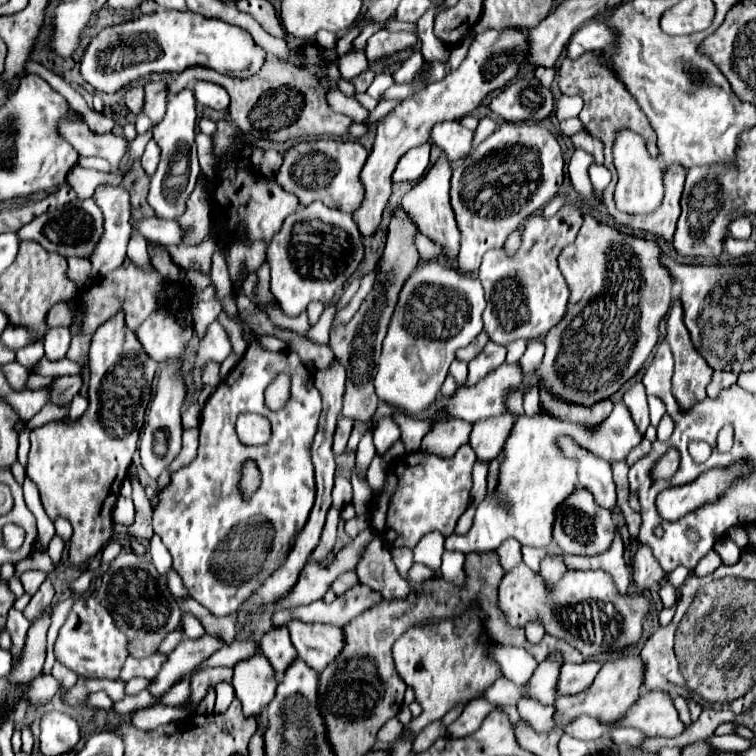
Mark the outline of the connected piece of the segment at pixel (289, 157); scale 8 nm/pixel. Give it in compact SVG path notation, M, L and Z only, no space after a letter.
M320 138L320 140L310 140L310 142L298 142L296 146L284 152L282 166L278 168L274 180L286 192L298 196L302 206L308 206L320 200L330 208L352 214L362 204L362 198L364 198L360 170L366 162L366 156L368 156L366 148L350 140Z

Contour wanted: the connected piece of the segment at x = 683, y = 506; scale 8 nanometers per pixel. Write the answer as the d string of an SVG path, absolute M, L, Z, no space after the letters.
M734 464L730 470L710 470L706 476L702 474L696 482L686 486L670 486L662 490L656 498L656 508L662 520L674 522L686 516L688 512L704 506L714 500L714 494L720 494L730 480L742 476L748 470L746 464Z

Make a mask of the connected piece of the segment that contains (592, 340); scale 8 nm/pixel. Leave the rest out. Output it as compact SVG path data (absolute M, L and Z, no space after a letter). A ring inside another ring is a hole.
M592 216L584 218L584 224L576 240L562 248L558 256L558 268L570 288L570 304L566 316L546 334L546 354L536 368L534 378L522 380L522 390L530 386L546 388L550 394L570 404L590 406L610 398L618 388L634 376L648 360L652 348L658 342L658 324L662 314L666 316L672 304L672 278L662 268L658 256L660 246L636 236L620 234L618 230L596 222ZM610 272L624 272L616 282L610 280Z

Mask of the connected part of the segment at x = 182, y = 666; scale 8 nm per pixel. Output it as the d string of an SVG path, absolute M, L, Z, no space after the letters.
M204 634L202 638L190 640L184 638L176 650L168 656L168 662L162 666L162 670L158 672L154 684L148 686L148 690L154 696L162 696L168 688L172 688L180 678L184 678L186 674L192 674L194 670L200 668L200 664L214 654L218 648L222 648L224 642L218 636L210 636Z

